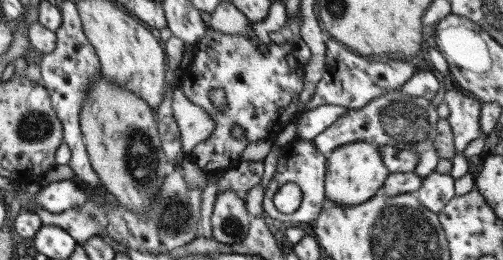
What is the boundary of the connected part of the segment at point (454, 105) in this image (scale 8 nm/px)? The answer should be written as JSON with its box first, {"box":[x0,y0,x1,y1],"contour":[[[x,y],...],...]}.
{"box":[443,88,484,152],"contour":[[[455,88],[445,90],[443,103],[449,108],[446,120],[452,131],[454,152],[462,152],[469,141],[484,136],[479,129],[481,103],[478,100]]]}

